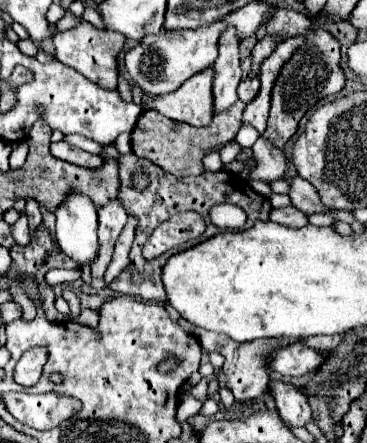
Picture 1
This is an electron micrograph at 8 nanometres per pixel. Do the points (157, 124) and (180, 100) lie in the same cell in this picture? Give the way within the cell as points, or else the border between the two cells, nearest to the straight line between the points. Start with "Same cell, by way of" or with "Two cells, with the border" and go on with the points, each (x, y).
Two cells, with the border (147, 107), (150, 110), (157, 110), (160, 114), (172, 120), (185, 122), (195, 127), (209, 126), (214, 119), (215, 113)

